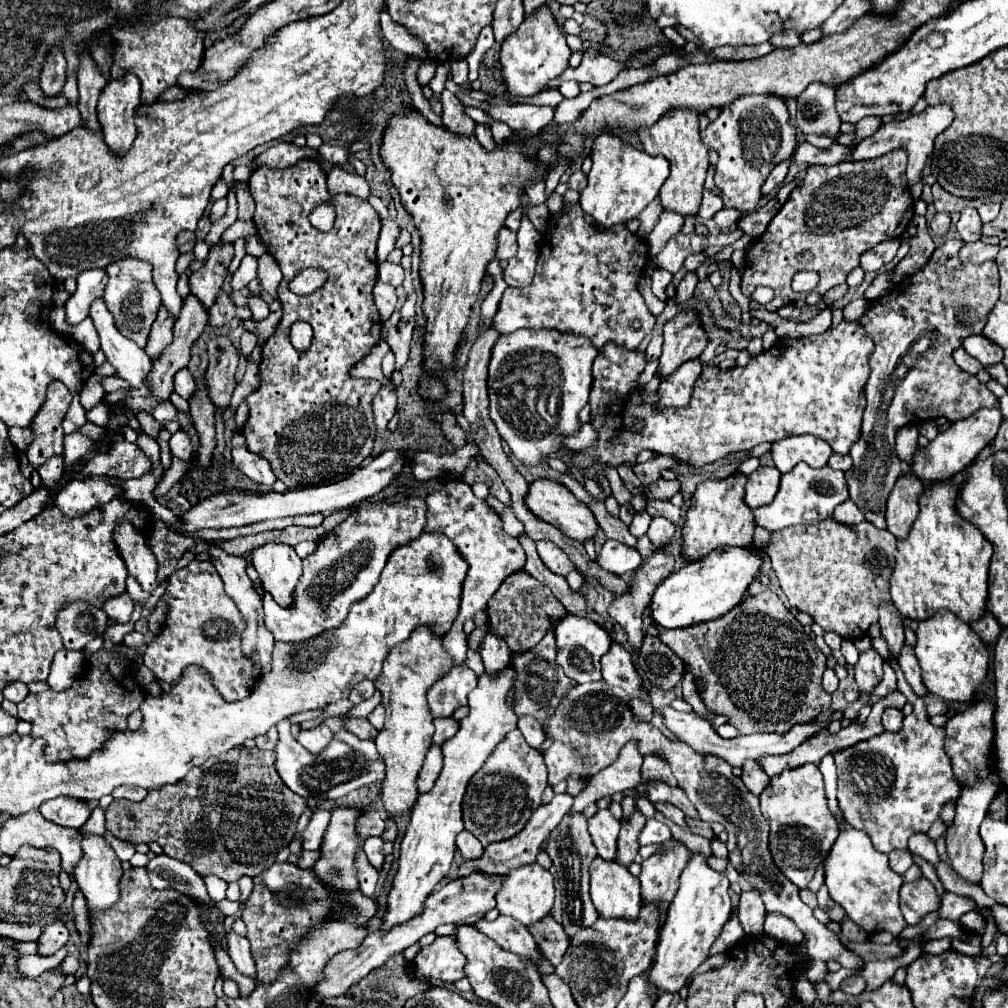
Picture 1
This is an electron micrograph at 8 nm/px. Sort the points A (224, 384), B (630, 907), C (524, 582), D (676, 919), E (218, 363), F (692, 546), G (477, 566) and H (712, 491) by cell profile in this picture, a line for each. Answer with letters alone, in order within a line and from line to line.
A E
B
C
D
F H
G

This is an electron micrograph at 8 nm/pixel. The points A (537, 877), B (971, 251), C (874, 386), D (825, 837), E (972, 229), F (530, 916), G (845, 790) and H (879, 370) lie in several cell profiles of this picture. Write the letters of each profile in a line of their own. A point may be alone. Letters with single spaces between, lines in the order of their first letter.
A F
B
C H
D
E
G

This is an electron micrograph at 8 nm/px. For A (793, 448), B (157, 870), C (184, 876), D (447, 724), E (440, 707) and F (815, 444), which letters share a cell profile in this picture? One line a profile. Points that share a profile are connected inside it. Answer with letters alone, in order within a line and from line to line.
A F
B C
D
E

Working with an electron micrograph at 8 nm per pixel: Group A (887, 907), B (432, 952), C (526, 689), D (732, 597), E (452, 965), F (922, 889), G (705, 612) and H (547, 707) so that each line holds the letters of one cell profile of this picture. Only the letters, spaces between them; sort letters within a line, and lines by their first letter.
A
B E
C H
D G
F

